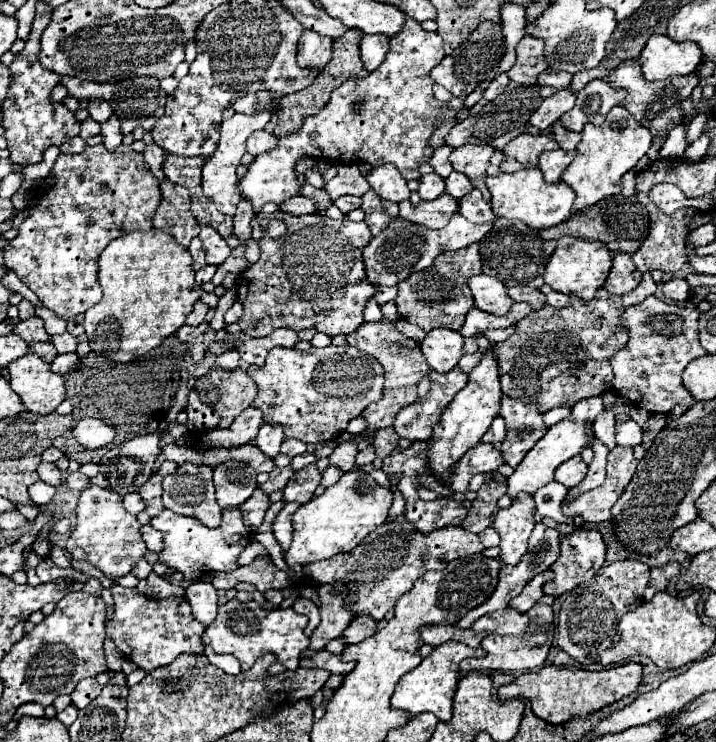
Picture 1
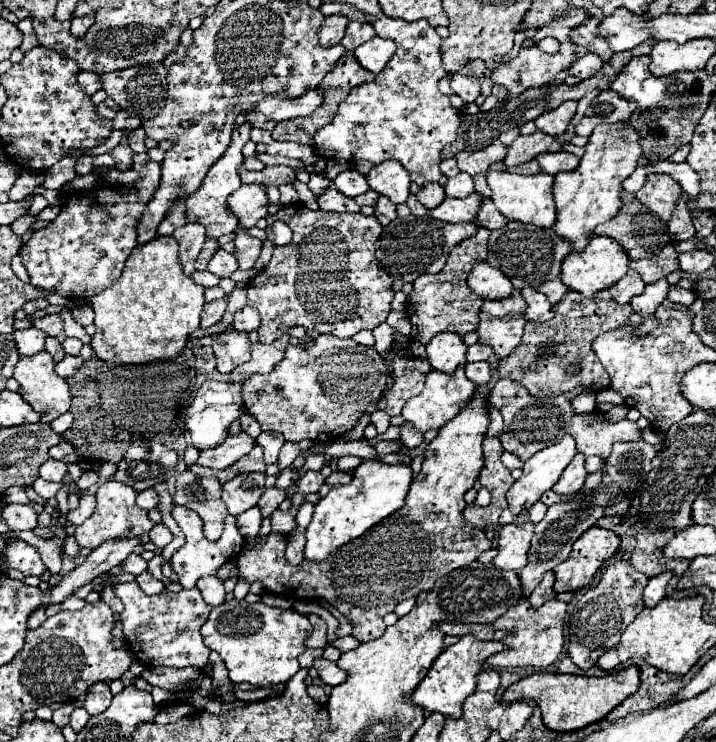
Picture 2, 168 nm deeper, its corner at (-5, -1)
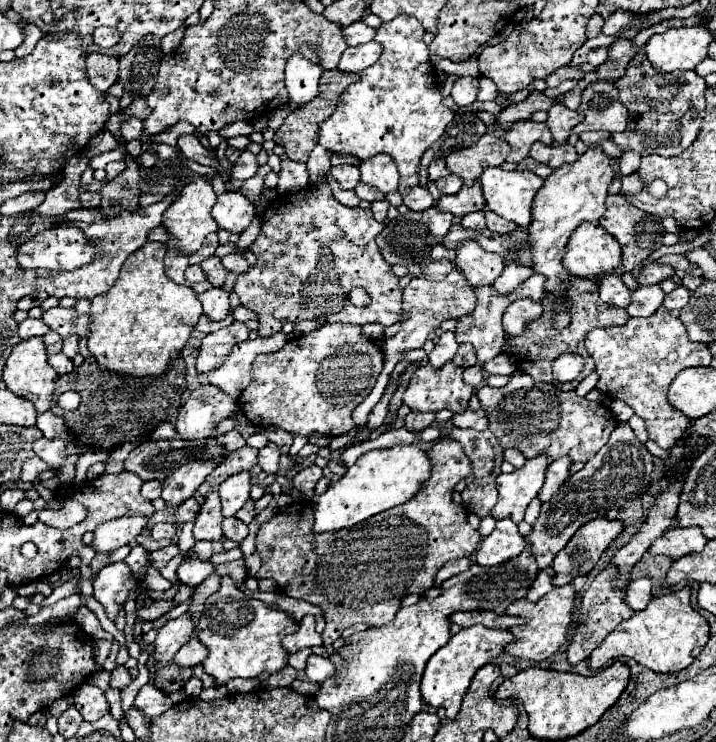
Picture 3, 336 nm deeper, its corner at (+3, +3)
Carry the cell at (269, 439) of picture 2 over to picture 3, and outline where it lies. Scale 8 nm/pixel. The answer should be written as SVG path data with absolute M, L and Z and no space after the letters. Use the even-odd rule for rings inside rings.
M268 442L264 448L260 448L260 454L258 454L258 466L260 466L264 472L276 474L276 472L278 472L278 458L280 458L278 446L272 444L272 442Z

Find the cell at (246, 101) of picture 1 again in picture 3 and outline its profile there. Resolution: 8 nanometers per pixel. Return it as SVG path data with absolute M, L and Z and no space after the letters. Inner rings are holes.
M294 54L286 64L286 90L290 96L290 104L306 104L318 96L318 80L322 76L322 68L312 64L310 60Z

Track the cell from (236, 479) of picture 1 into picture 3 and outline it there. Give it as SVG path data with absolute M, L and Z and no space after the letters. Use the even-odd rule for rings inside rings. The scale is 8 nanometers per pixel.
M240 472L236 476L230 476L226 478L222 484L220 484L220 500L222 500L222 514L228 518L228 516L234 516L242 506L244 502L250 498L250 472Z

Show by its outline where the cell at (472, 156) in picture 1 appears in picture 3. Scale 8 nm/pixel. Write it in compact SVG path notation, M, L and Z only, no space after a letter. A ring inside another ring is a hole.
M484 134L474 146L456 150L446 156L446 166L452 174L460 176L466 186L472 186L484 168L500 166L510 154L510 146L504 140L498 140L490 134Z

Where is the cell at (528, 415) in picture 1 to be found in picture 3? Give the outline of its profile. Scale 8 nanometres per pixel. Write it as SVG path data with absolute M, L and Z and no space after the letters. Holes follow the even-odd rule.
M514 372L506 386L482 386L476 390L484 406L490 430L504 448L516 448L526 458L548 454L550 460L570 456L572 462L588 462L610 438L616 428L616 416L600 402L590 402L576 396L576 392L562 392L554 384L534 382L528 374Z

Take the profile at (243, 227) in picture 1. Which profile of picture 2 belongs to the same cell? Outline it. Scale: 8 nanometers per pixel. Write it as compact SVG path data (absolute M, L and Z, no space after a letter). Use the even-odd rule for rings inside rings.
M238 228L236 230L236 238L234 238L234 256L240 264L240 270L250 270L254 268L254 262L258 260L258 254L260 254L260 248L262 248L262 242L256 240L256 238L250 238L248 236L248 230L244 228Z

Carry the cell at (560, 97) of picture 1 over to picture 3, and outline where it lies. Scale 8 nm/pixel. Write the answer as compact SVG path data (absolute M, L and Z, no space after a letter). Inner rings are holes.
M554 104L554 106L548 110L548 120L546 120L546 124L550 126L550 132L552 132L554 144L556 144L556 146L566 144L566 138L570 136L570 130L572 130L578 122L580 122L580 116L576 114L576 110L566 108L564 104Z

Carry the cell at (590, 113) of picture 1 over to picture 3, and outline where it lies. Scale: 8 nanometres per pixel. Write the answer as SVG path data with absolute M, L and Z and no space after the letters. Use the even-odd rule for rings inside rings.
M594 82L594 84L588 84L582 90L582 102L580 102L580 106L578 106L576 112L580 114L582 122L572 128L572 134L580 134L580 132L586 132L586 130L622 132L622 130L626 130L626 124L628 124L628 110L620 102L616 86L610 84L610 82Z

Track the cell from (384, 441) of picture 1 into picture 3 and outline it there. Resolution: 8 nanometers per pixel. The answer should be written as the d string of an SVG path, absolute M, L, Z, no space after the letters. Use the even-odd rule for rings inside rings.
M410 412L406 416L406 428L410 432L422 432L424 428L428 428L434 422L434 414L420 414L420 412Z

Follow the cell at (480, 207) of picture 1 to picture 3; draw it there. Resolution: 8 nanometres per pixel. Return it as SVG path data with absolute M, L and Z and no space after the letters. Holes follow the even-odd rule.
M486 210L484 214L486 214L486 224L488 224L488 230L492 230L492 232L506 234L506 232L512 232L512 230L516 230L516 228L518 228L514 222L508 222L508 220L504 220L502 216L494 214L492 210Z

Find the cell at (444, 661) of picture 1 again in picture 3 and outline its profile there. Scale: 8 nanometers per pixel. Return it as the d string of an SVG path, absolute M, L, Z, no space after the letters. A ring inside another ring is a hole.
M470 626L462 628L458 634L454 634L446 646L436 650L436 654L428 660L424 678L420 682L420 694L426 704L440 708L446 708L446 716L454 718L460 710L462 696L466 694L472 676L478 668L488 664L492 658L496 658L506 644L512 642L512 634L508 630L490 630L484 626Z

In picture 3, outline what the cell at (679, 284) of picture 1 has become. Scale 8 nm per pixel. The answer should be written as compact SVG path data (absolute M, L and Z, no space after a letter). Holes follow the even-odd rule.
M678 286L678 288L672 290L670 294L666 294L666 298L664 298L664 308L666 308L666 310L674 310L674 308L680 310L680 308L688 302L688 298L690 298L690 290L684 288L684 286Z

